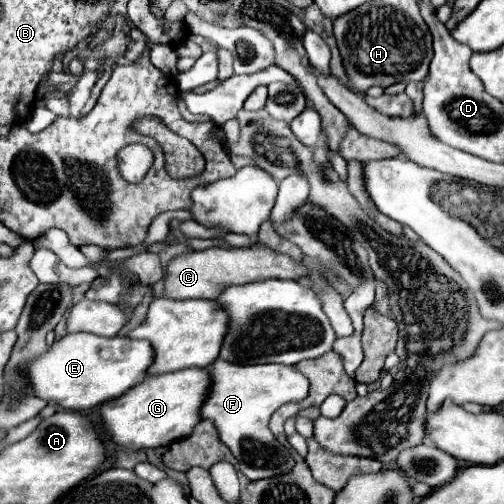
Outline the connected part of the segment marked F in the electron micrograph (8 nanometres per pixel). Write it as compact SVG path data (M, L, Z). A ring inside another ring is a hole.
M212 361L208 365L210 371L210 389L208 395L200 407L200 419L210 419L220 435L220 441L232 451L232 455L238 459L240 471L256 481L256 479L266 479L274 475L288 473L294 467L294 459L288 453L288 449L276 441L272 431L268 429L272 413L290 401L300 401L308 395L308 379L296 371L296 367L286 367L286 365L232 365L228 361Z

